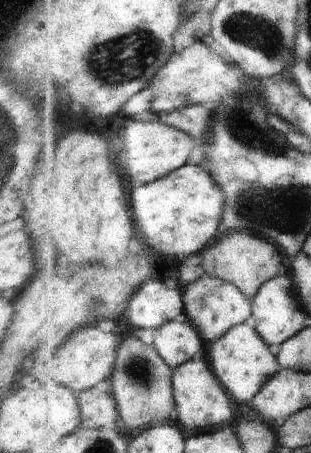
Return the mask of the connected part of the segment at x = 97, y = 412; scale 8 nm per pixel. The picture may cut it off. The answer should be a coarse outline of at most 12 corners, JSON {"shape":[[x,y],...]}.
{"shape":[[87,390],[79,398],[83,424],[105,428],[119,410],[107,392]]}

